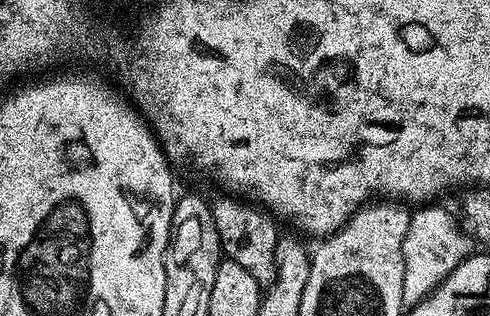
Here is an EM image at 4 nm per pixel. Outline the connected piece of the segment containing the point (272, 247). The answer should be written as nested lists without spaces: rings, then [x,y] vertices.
[[[233,195],[221,196],[225,197],[212,198],[209,210],[215,219],[215,231],[219,231],[222,254],[244,267],[261,286],[272,285],[277,274],[278,222],[264,208],[248,200]]]

